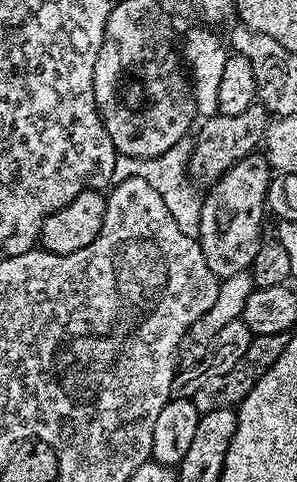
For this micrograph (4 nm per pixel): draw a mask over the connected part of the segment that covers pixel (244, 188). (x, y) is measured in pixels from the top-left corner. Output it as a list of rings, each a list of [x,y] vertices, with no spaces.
[[[251,155],[230,166],[207,190],[208,197],[206,193],[200,207],[202,223],[198,240],[202,255],[206,255],[206,267],[210,267],[217,279],[245,272],[251,266],[254,255],[258,255],[262,240],[260,228],[266,218],[269,180],[268,158]]]

